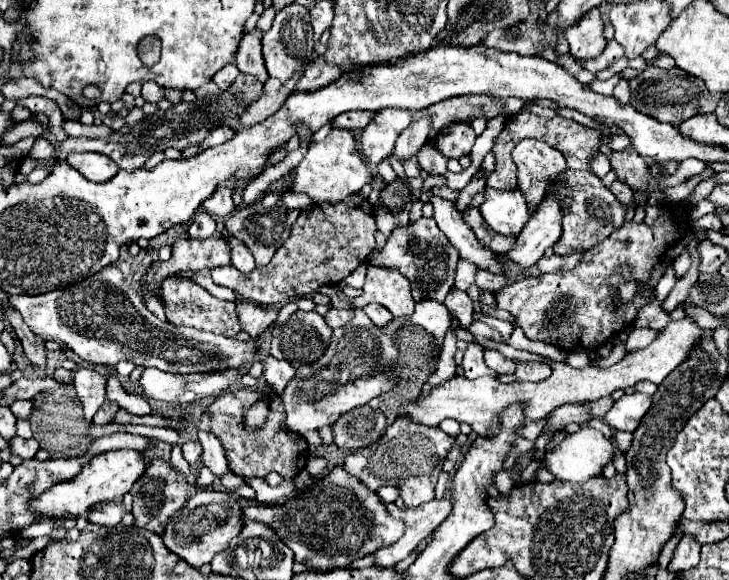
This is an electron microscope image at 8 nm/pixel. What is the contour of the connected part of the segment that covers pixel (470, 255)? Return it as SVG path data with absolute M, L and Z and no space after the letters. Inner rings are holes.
M434 197L434 219L442 233L452 241L452 245L458 249L460 259L466 259L474 263L478 269L502 275L504 273L504 261L496 253L490 253L490 249L484 249L480 245L480 239L474 237L474 231L468 227L468 223L462 219L462 213L454 209L452 201Z

